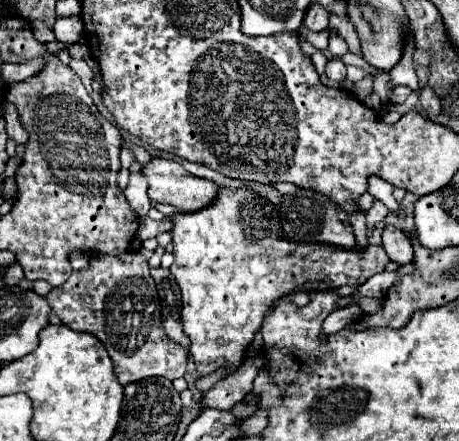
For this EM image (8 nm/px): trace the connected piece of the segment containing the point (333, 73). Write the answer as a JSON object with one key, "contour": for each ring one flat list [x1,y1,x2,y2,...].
{"contour":[[332,59,326,65,326,77,332,81,344,81,346,79,346,65,340,59]]}

